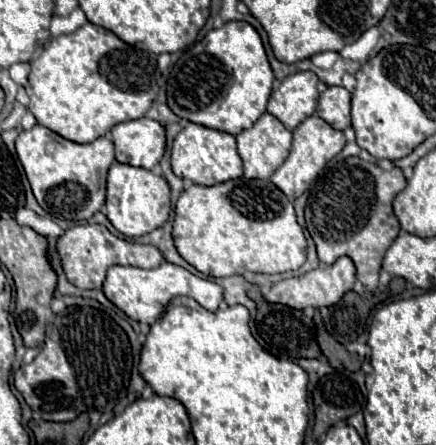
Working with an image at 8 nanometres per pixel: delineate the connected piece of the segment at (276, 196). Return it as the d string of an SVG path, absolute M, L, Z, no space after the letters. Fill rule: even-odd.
M234 179L234 181L226 181L226 183L218 183L218 185L212 185L212 187L202 187L202 185L192 185L188 187L180 199L176 201L176 213L174 213L174 227L172 227L172 239L174 239L174 245L180 253L180 257L184 261L188 261L194 269L198 269L200 273L208 275L208 277L230 277L230 275L242 275L246 271L252 271L252 273L288 273L288 271L298 271L304 261L306 261L306 239L304 239L304 233L296 221L296 213L294 213L294 207L292 203L286 199L286 195L274 187L270 181L258 181L258 179Z

